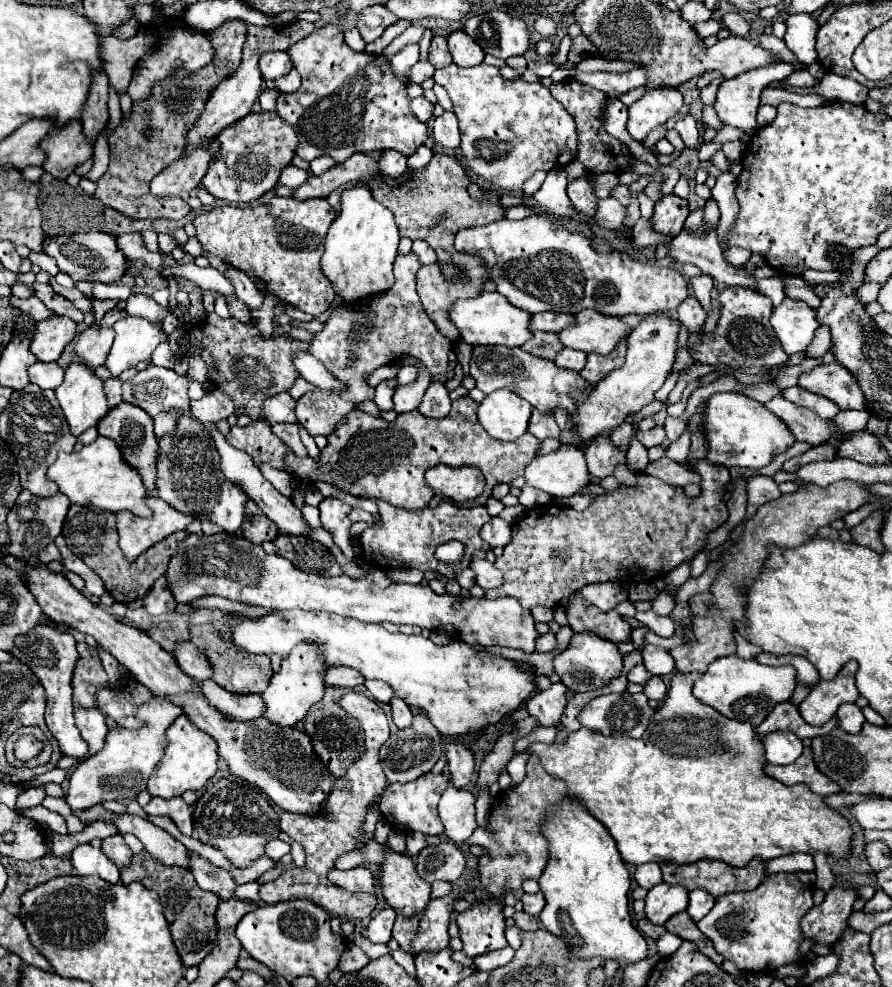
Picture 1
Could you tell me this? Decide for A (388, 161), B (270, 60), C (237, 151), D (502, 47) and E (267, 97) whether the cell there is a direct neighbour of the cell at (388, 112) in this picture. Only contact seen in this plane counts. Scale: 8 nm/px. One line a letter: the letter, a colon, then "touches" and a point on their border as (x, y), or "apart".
A: touches (395, 151)
B: touches (289, 57)
C: touches (291, 127)
D: apart
E: touches (275, 101)

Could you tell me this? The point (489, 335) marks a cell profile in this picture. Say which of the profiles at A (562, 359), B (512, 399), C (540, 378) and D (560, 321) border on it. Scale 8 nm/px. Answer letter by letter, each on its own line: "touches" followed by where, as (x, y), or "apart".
A: apart
B: apart
C: touches (498, 344)
D: touches (528, 325)

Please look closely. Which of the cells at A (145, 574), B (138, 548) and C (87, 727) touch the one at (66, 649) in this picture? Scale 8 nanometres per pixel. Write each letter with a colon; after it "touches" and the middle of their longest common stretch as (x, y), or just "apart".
A: apart
B: apart
C: touches (79, 731)

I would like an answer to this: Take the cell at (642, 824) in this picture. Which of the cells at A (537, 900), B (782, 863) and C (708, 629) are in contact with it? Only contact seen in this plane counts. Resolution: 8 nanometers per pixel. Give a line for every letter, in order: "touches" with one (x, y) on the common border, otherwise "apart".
A: apart
B: touches (789, 854)
C: touches (681, 671)

